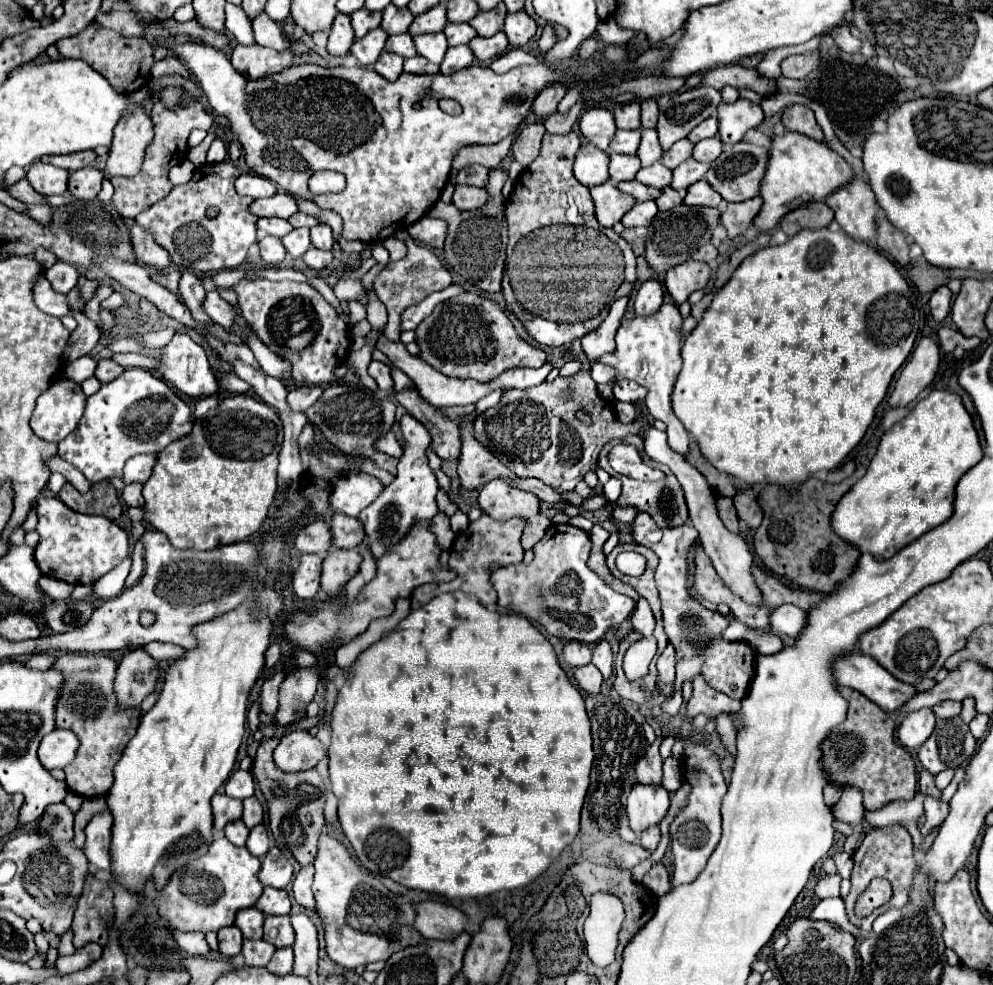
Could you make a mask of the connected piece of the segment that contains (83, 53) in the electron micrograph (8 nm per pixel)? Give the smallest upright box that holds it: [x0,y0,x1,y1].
[55,24,155,94]

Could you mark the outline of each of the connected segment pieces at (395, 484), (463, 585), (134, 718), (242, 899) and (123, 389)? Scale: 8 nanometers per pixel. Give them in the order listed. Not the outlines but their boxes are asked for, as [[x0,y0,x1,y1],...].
[[359,414,439,560],[411,513,525,610],[51,654,141,798],[145,838,263,932],[57,368,193,484]]

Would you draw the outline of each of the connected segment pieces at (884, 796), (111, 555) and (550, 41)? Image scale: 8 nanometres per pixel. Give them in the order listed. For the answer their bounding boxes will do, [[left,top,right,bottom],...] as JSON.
[[821,688,917,810],[35,496,129,584],[538,25,557,53]]

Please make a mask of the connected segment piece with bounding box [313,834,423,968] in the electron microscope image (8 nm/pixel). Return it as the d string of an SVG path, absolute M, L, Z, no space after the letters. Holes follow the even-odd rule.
M327 834L319 838L313 896L317 914L325 930L327 954L331 956L331 960L345 968L357 968L369 962L387 960L391 954L423 942L423 936L413 928L417 916L415 904L409 898L387 890L377 876L365 872L351 860L347 848L339 840ZM377 930L381 930L381 936L377 934Z

